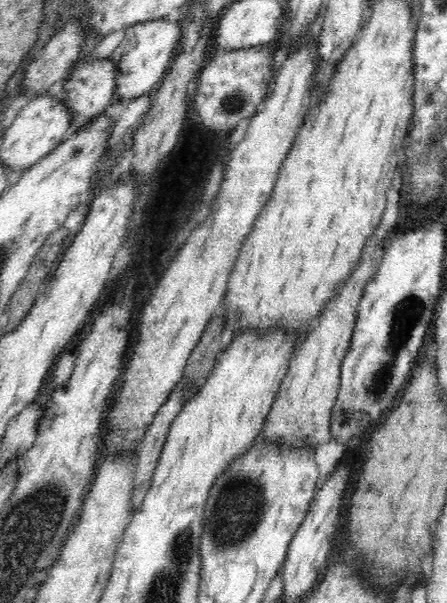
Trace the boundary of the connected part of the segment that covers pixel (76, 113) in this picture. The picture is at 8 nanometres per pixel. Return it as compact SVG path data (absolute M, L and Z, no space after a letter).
M109 57L79 62L68 74L64 90L64 105L71 114L71 120L74 120L73 126L79 128L74 132L80 132L80 129L86 128L90 122L103 116L110 102L112 102L112 96L116 90L116 72L113 62L109 60Z

